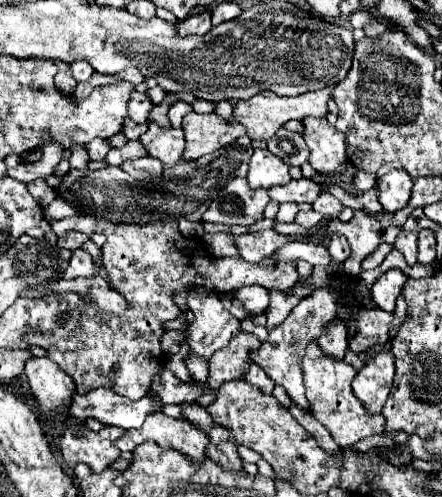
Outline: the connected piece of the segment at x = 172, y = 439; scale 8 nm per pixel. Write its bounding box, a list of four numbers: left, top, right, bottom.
[116,412,210,464]

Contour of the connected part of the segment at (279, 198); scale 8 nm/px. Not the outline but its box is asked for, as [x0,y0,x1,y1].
[268,180,320,204]

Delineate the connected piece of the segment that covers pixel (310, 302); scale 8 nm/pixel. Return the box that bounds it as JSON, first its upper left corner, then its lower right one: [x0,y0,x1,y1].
[252,286,338,410]

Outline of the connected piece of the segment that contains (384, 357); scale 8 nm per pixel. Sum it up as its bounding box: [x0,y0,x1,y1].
[352,350,394,414]

